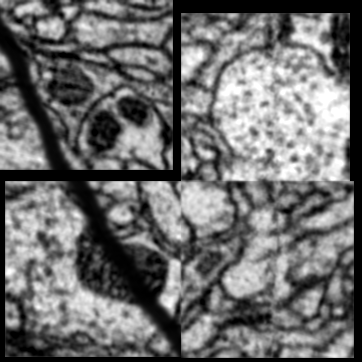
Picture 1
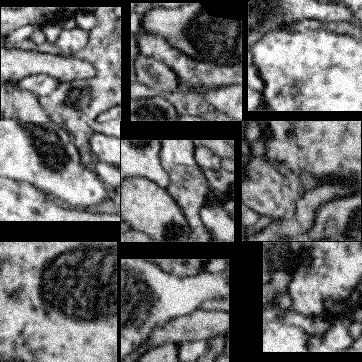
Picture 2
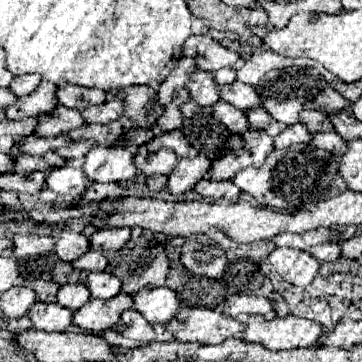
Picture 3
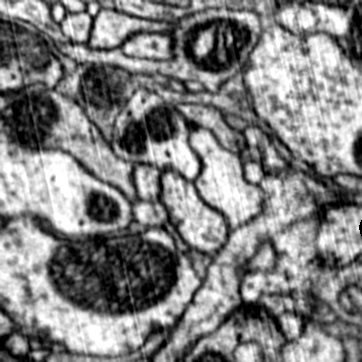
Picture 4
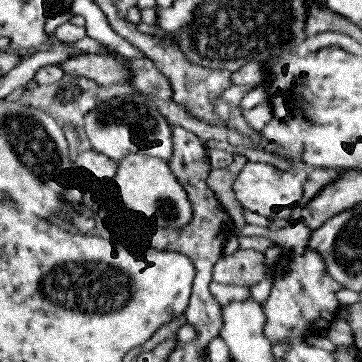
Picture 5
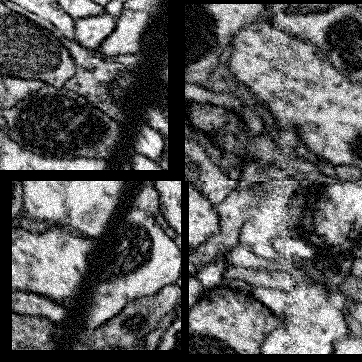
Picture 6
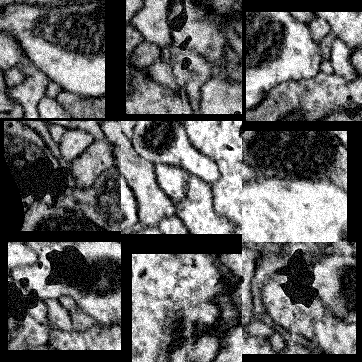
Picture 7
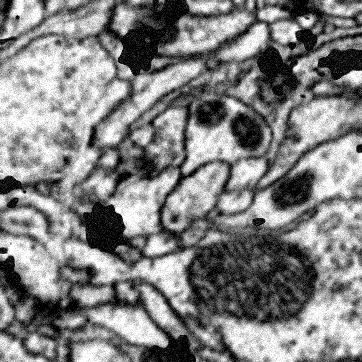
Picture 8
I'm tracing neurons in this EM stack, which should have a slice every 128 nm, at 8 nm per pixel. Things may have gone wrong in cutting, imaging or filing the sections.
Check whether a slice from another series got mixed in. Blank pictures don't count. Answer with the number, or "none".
3

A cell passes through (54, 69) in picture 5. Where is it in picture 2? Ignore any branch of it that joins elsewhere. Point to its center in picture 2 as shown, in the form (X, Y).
(41, 85)

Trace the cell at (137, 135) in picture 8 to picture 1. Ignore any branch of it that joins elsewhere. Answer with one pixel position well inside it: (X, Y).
(208, 154)

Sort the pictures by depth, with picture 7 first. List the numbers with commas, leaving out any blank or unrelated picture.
7, 6, 4, 1, 8, 2, 5

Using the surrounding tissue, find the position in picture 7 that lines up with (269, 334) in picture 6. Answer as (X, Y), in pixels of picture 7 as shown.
(161, 100)

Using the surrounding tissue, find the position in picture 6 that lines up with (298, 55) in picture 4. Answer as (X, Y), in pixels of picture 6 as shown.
(279, 50)

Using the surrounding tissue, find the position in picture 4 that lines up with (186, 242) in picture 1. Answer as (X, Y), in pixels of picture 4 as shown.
(212, 237)

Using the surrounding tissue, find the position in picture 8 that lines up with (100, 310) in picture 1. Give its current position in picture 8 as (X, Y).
(287, 328)

